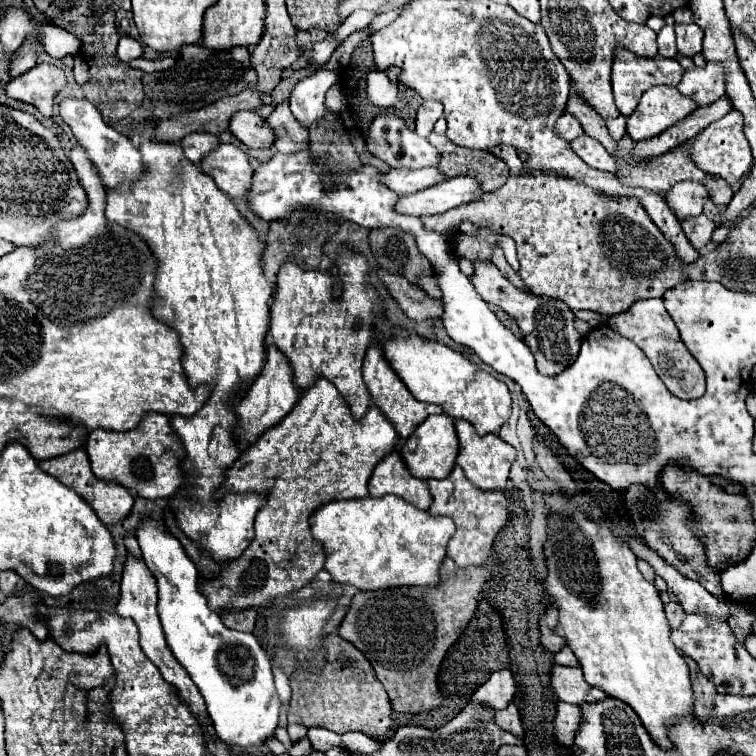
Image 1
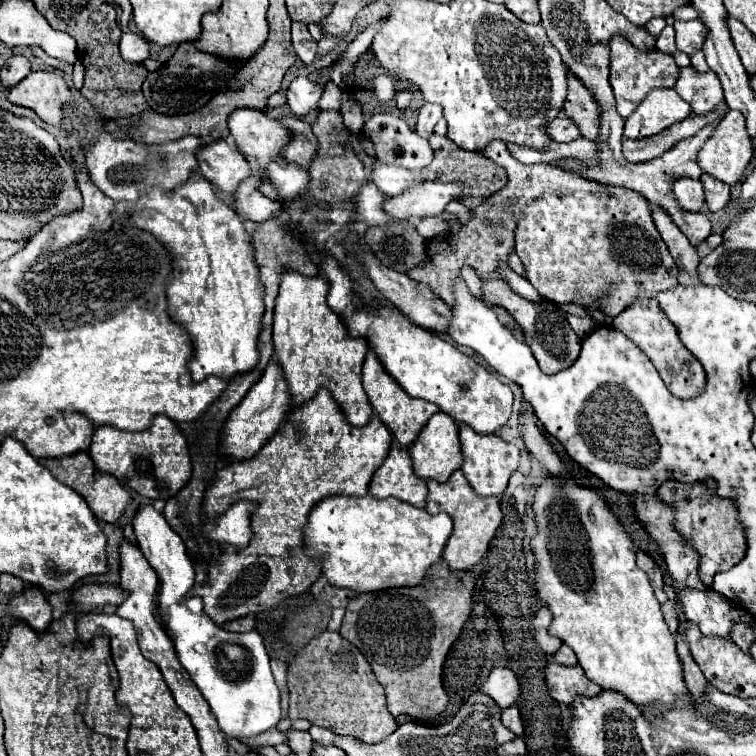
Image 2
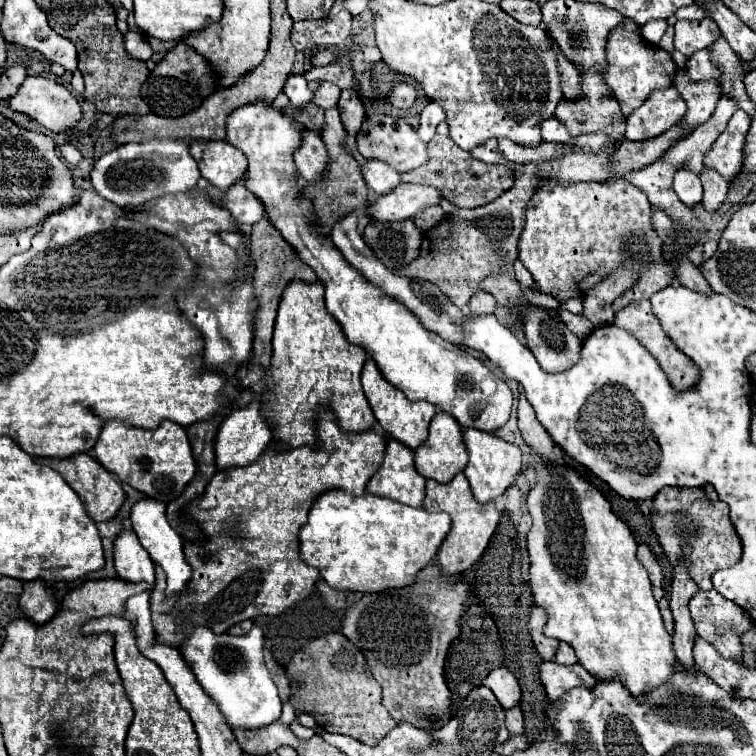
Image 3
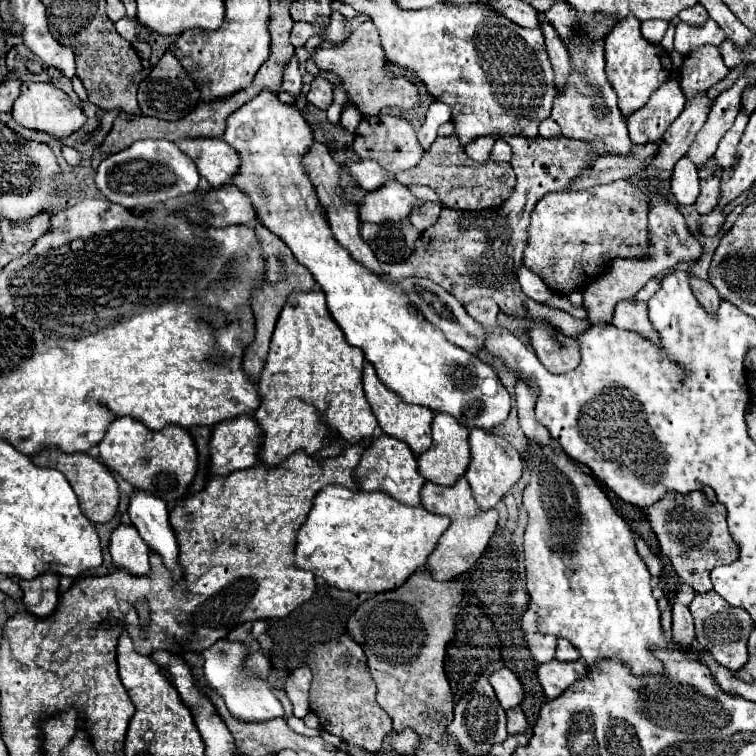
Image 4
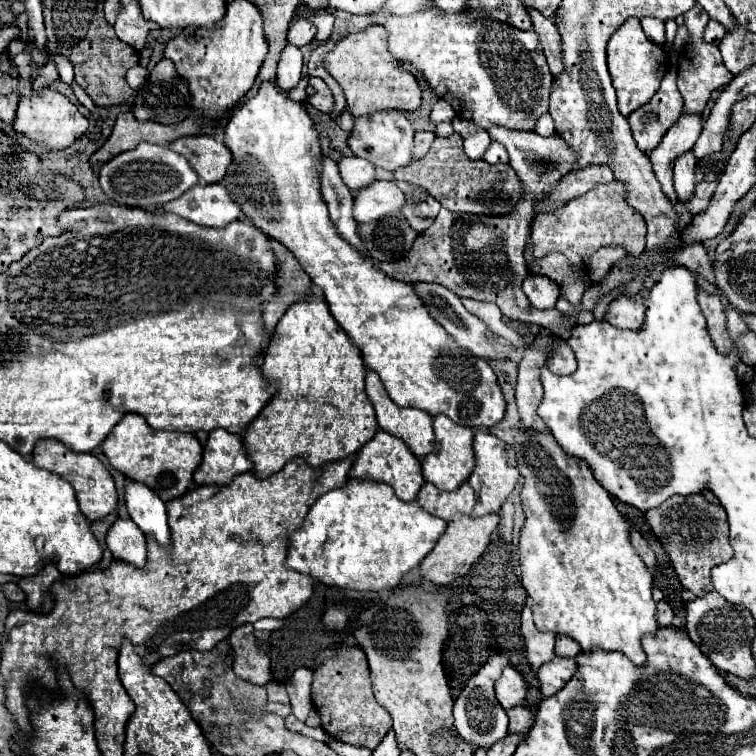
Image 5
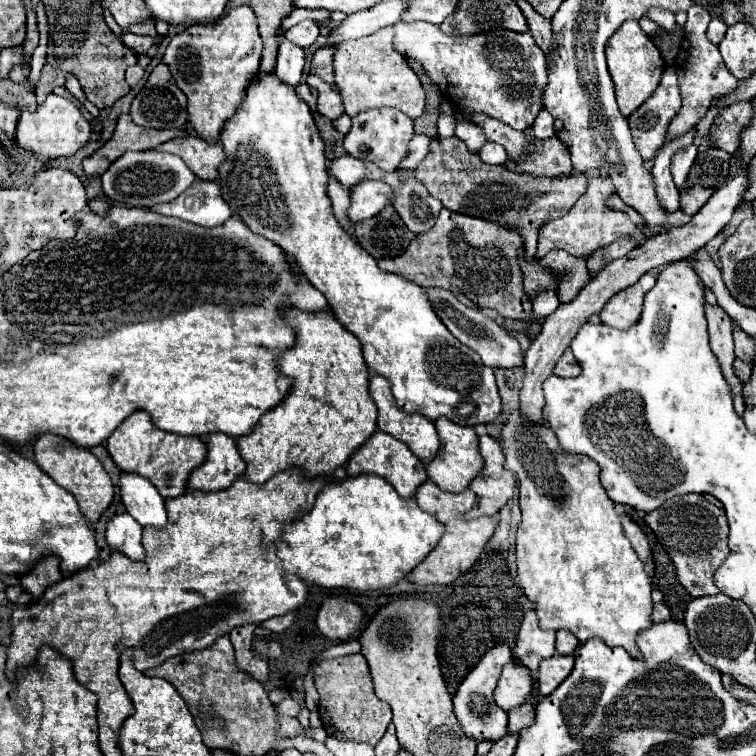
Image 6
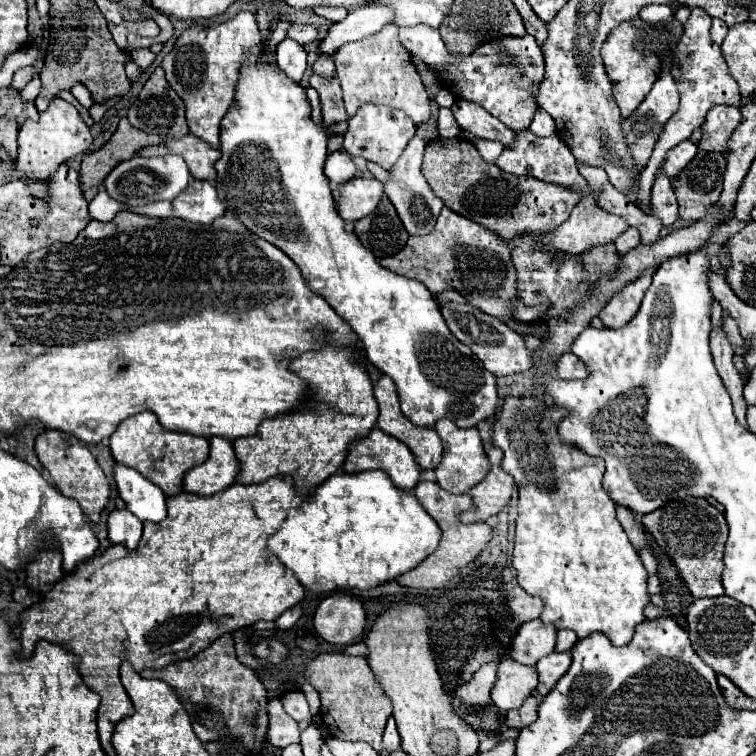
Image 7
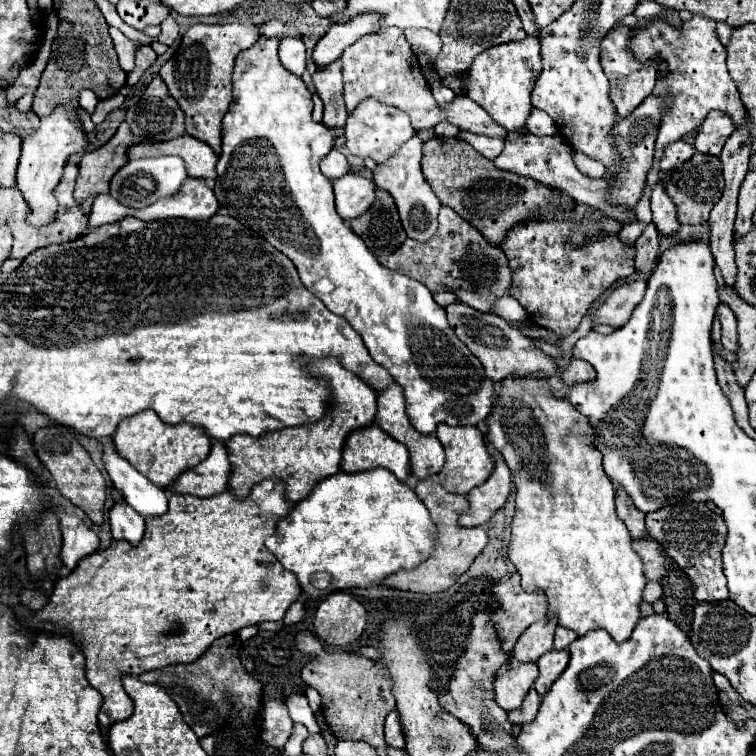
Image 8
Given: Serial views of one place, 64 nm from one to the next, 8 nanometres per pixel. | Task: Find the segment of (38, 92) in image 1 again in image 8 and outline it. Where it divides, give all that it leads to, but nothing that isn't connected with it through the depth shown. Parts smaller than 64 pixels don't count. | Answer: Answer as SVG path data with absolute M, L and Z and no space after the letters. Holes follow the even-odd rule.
M56 106L50 116L40 118L40 126L32 134L22 138L22 154L20 154L20 162L18 162L16 184L32 208L32 212L28 216L28 224L44 226L44 224L52 222L52 216L56 214L56 198L54 198L52 190L60 182L62 168L72 154L84 150L88 144L90 144L88 134L82 130L82 126L76 122L76 118L64 106Z

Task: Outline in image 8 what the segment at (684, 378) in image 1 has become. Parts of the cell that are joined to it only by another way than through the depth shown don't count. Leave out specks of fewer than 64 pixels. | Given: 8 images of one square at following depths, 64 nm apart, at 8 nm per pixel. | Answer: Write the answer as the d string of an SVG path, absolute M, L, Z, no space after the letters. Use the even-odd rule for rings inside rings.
M642 278L620 284L614 292L610 292L610 296L594 312L594 318L600 324L608 324L612 328L624 326L630 320L634 308L640 304L646 284L648 284L648 280L642 280Z

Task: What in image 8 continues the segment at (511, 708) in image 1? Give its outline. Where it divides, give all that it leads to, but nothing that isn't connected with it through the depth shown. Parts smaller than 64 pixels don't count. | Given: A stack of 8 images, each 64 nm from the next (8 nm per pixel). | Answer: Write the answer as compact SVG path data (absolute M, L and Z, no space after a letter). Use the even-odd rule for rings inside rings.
M532 688L532 690L528 692L528 696L524 698L522 706L516 708L516 710L512 710L512 712L508 712L508 720L510 720L512 724L524 726L524 724L528 724L528 722L532 722L532 720L536 718L538 706L540 706L540 696L538 696L538 694L534 692L534 688Z

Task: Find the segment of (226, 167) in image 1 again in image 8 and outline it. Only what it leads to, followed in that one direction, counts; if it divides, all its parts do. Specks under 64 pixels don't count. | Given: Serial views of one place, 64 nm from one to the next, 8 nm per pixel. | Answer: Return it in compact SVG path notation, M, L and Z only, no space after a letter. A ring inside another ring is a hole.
M180 136L168 142L144 142L136 144L128 150L128 158L152 158L152 156L162 156L162 154L174 154L184 158L188 176L192 178L216 178L216 162L218 154L202 140L194 136Z

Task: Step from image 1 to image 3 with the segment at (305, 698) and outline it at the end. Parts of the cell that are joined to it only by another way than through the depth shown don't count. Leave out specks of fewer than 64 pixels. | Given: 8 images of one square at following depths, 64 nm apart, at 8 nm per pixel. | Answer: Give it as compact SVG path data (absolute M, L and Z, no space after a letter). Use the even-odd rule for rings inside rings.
M340 632L324 634L300 648L286 666L286 676L292 684L292 708L314 716L316 724L326 732L346 734L368 746L376 746L396 728L394 718L382 706L382 688L374 680L366 658Z

